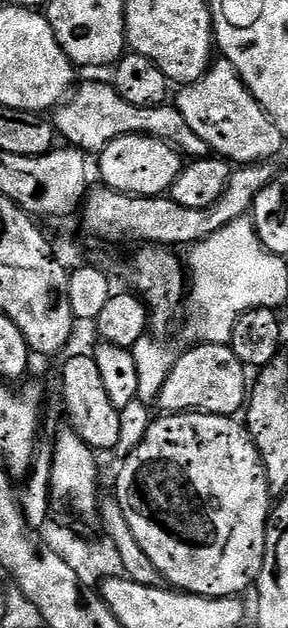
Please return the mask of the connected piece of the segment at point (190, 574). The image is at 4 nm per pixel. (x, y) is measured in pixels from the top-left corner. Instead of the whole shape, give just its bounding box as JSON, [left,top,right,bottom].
[115,411,271,599]

